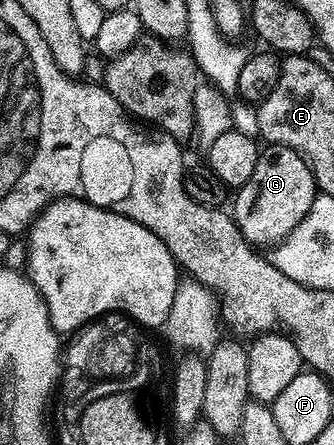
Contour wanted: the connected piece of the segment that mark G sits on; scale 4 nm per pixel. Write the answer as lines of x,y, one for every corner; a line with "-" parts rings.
283,144
263,147
256,158
256,167
252,169
252,178
248,178
248,182
244,182
244,186
233,193
234,224
252,246
277,245
279,240
296,230
317,195
318,183
314,181
308,162
299,152

